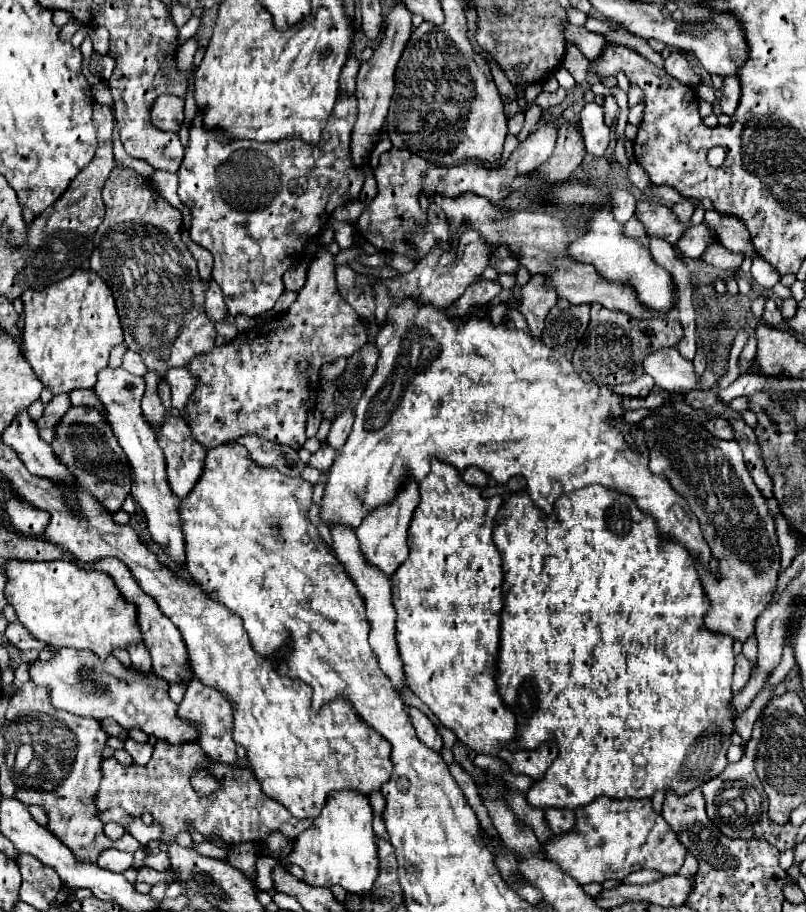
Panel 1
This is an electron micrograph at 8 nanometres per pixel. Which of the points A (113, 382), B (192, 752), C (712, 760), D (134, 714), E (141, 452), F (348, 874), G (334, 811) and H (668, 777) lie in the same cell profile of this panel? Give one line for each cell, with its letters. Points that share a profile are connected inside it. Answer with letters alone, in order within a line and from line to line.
A E
B
C H
D
F G

